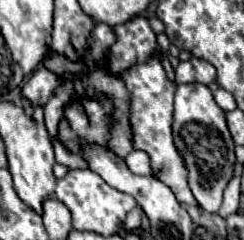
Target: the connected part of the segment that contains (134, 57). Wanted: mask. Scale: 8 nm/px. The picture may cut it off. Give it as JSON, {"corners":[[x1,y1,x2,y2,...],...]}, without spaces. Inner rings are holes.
{"corners":[[141,16,115,26,117,42,111,48,109,54,109,72,113,76,121,76,131,92,131,130,135,136,135,148,143,150,151,156,153,176,157,176,161,182,171,186,175,198,179,204,191,204,197,206,195,196,191,194,189,182,187,182,187,168,181,158,181,154,175,148,173,134,171,134,171,122,173,122,173,94,175,84,167,80,167,74,161,66,161,62,153,56,153,50,157,48,155,32,151,30,149,22]]}

